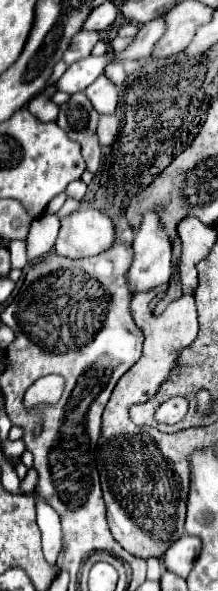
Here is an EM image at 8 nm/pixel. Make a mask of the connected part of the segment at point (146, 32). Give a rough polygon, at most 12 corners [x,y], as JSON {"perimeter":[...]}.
{"perimeter":[[166,17],[144,23],[118,61],[144,59],[166,33]]}

